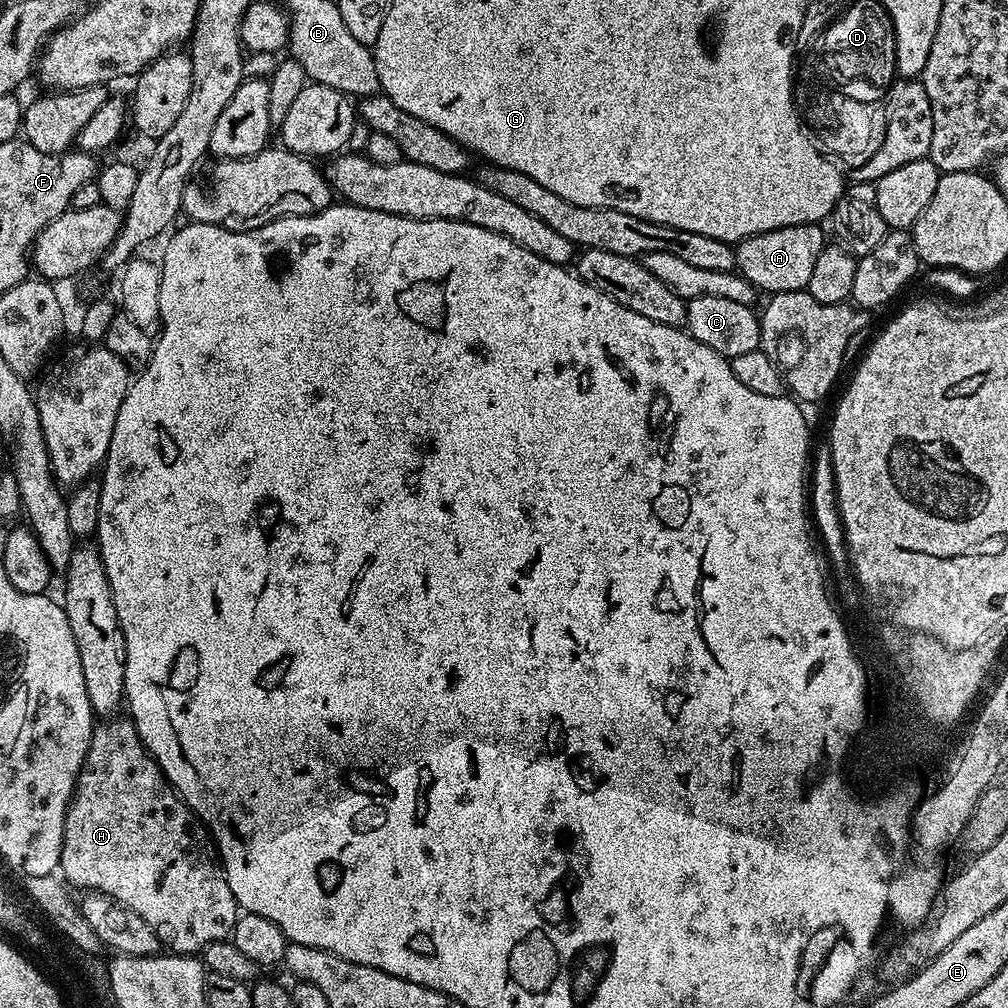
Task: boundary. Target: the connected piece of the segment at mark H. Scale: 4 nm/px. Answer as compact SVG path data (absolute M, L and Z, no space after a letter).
M108 718L93 727L92 741L80 771L80 777L76 779L76 789L72 791L72 800L68 804L68 813L64 819L64 841L62 842L59 871L73 889L101 892L110 899L117 900L119 904L124 904L130 910L134 910L134 914L142 914L142 918L146 918L146 922L158 926L160 942L165 949L176 954L203 953L204 948L210 946L210 942L229 939L232 935L232 927L236 924L238 905L230 890L230 882L226 882L224 865L220 863L216 845L204 821L192 811L192 807L174 791L164 777L162 770L156 765L156 760L146 750L136 725L132 723L131 719L120 719Z

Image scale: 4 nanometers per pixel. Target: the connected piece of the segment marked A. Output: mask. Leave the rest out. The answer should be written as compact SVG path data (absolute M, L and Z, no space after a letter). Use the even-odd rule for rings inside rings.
M799 224L770 230L766 234L754 234L735 245L736 268L740 275L747 278L761 293L803 292L810 282L810 274L814 274L814 262L818 262L818 254L822 254L822 250L826 247L822 229L820 224Z

